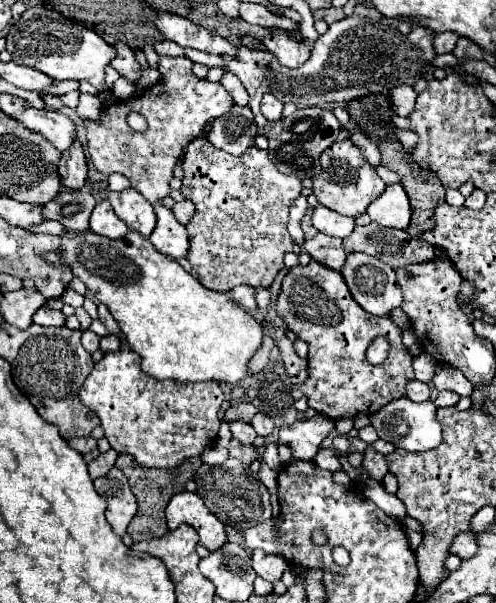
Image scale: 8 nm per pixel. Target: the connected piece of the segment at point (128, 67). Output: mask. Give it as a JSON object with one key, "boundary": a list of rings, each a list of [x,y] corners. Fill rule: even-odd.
{"boundary":[[[124,42],[116,44],[114,48],[116,48],[118,56],[116,56],[116,60],[112,60],[112,68],[114,68],[122,78],[126,78],[128,82],[138,82],[142,70],[140,70],[140,64],[138,64],[136,58],[134,58],[134,52],[132,52]]]}

